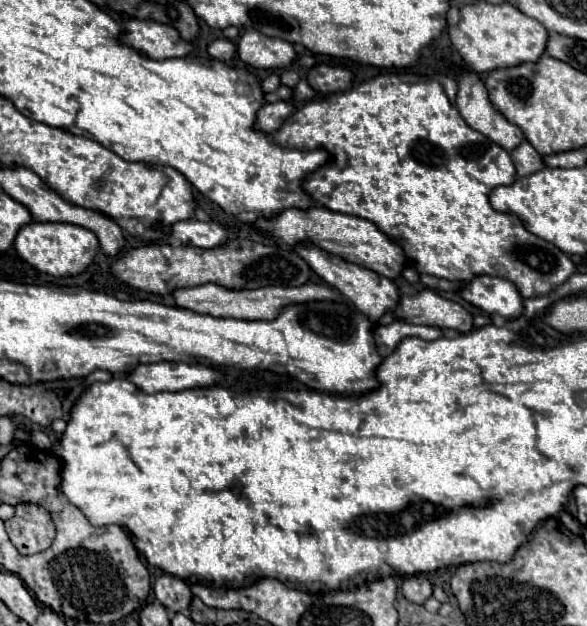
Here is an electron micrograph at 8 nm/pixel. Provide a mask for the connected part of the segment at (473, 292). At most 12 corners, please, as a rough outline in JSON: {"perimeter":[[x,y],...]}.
{"perimeter":[[477,276],[461,296],[487,314],[519,318],[523,298],[509,280]]}

